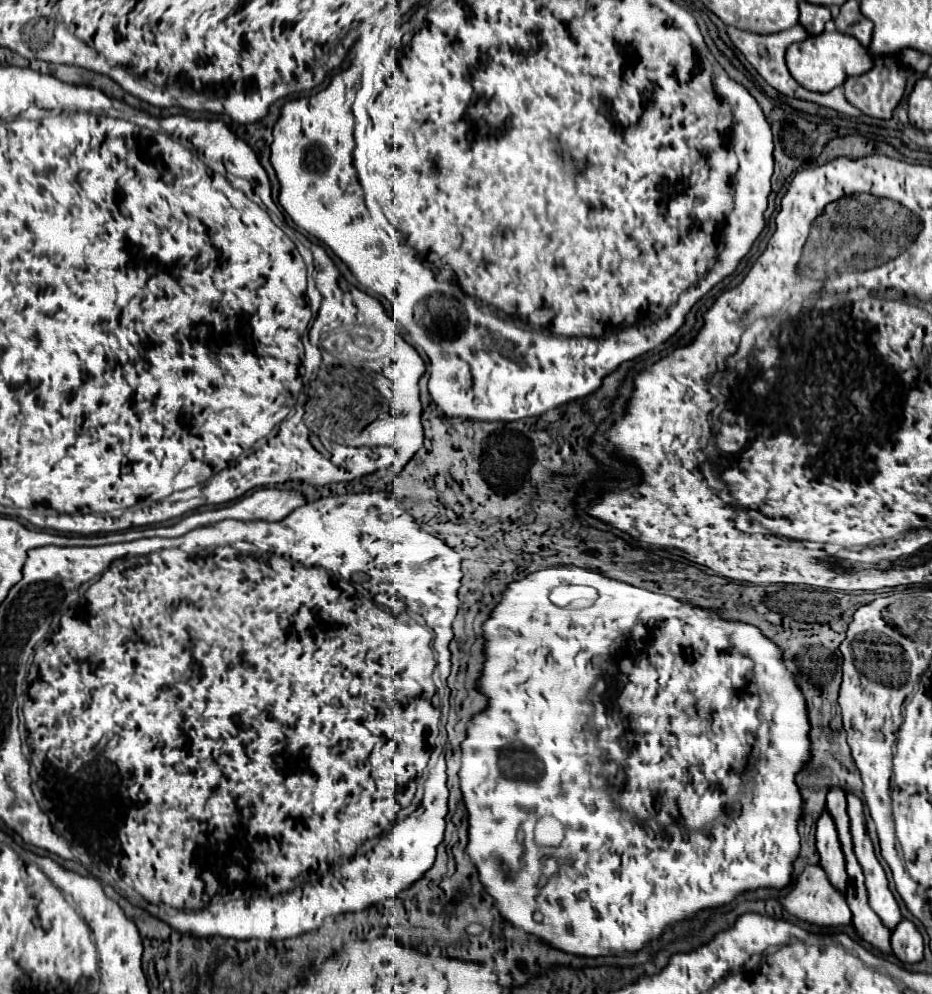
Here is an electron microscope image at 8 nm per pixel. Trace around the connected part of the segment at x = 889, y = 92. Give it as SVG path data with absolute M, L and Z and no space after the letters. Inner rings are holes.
M885 55L879 57L881 61L875 63L875 67L867 73L863 73L861 77L849 77L845 81L845 97L851 105L855 105L857 109L861 109L865 115L869 117L877 117L877 119L891 119L893 109L899 105L903 93L905 93L905 81L907 81L907 73L905 67L893 59L893 55ZM855 85L861 85L863 91L855 93Z

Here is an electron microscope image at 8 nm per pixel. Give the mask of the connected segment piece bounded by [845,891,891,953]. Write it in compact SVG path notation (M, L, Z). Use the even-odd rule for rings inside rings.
M847 891L847 903L853 911L853 927L857 935L877 947L881 953L889 953L889 937L891 931L881 923L877 913L867 903L867 891Z

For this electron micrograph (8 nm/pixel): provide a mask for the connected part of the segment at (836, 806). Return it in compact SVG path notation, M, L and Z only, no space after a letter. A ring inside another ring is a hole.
M831 787L827 793L827 811L831 813L835 825L849 825L849 817L847 817L847 799L845 799L845 791L841 787Z

